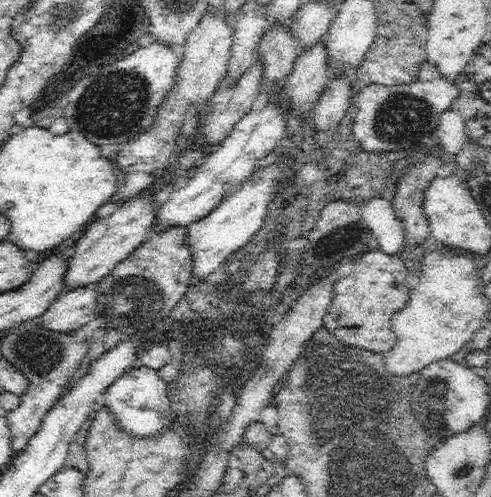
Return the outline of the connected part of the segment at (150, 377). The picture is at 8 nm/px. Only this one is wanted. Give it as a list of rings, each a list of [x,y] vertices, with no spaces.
[[[138,363],[105,389],[100,402],[110,409],[122,430],[138,438],[154,437],[166,430],[168,424],[174,422],[172,416],[176,414],[176,409],[172,408],[166,395],[166,382],[158,375],[158,370]]]

